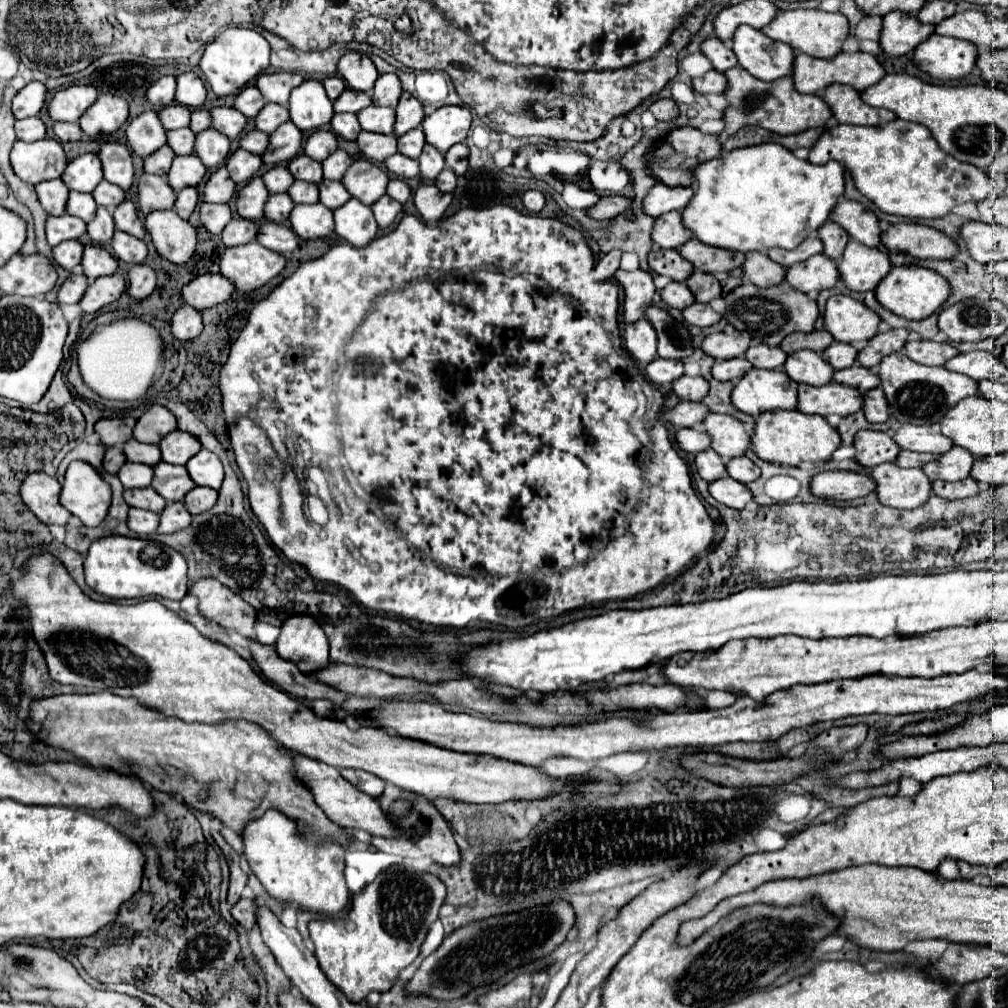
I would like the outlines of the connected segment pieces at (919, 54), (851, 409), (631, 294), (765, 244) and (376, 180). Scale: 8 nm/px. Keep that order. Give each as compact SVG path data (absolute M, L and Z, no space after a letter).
M932 34L914 50L914 64L934 80L952 82L972 72L976 56L978 50L974 44Z
M830 382L826 386L798 386L798 410L804 414L850 416L862 408L862 394L856 388Z
M618 270L614 278L624 288L624 304L622 304L624 322L630 324L630 322L640 320L654 296L652 276L644 270L634 270L634 272Z
M774 142L738 148L710 162L702 162L692 170L692 178L694 196L682 210L682 224L702 244L738 252L750 252L752 248L796 248L808 236L808 230L818 230L828 220L830 210L844 194L844 168L838 162L812 166Z
M358 158L346 170L342 184L346 186L352 198L360 200L362 204L372 206L372 202L376 202L380 196L386 194L388 180L390 178L382 168L378 168L366 158Z

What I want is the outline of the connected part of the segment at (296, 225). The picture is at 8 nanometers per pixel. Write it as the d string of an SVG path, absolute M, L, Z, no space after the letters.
M296 204L290 212L290 228L302 238L324 238L334 232L332 210L318 204Z

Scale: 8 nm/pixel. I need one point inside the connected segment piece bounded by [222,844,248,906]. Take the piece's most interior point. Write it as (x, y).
(238, 879)

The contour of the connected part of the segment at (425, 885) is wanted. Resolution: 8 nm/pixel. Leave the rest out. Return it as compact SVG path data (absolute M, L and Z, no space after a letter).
M400 864L388 866L372 884L352 895L352 905L344 914L308 922L322 972L332 984L340 984L340 990L354 1002L364 1002L372 990L390 990L390 980L420 954L420 946L432 922L438 920L444 898L446 886L432 874Z

